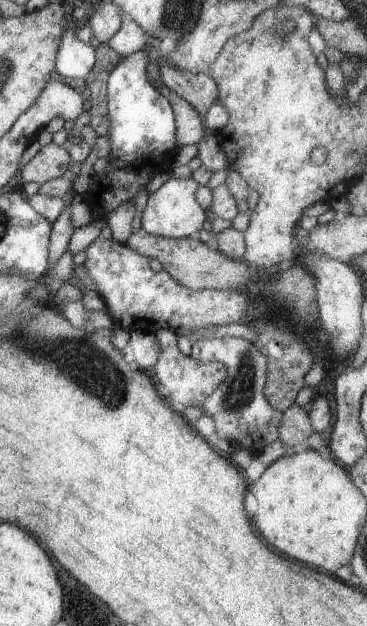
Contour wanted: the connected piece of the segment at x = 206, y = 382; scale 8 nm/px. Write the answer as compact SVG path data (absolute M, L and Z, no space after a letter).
M170 328L158 330L156 337L162 346L161 358L153 368L155 376L157 376L157 384L169 392L171 400L181 402L183 406L204 408L207 397L227 378L227 367L217 361L214 363L202 362L181 353L178 347L178 336Z

